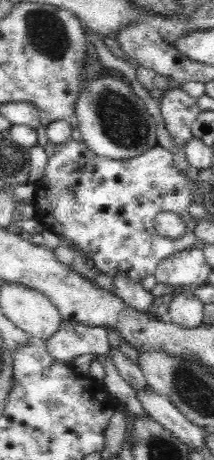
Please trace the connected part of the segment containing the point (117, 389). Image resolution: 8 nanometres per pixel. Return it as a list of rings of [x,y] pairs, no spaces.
[[[110,351],[106,353],[106,357],[108,357],[108,361],[104,363],[104,367],[106,367],[106,379],[102,381],[104,387],[106,387],[106,393],[112,395],[112,397],[116,397],[120,403],[124,403],[124,407],[126,407],[128,411],[132,411],[134,417],[148,417],[144,405],[142,405],[140,399],[138,399],[138,393],[120,377],[116,365],[112,363]]]

